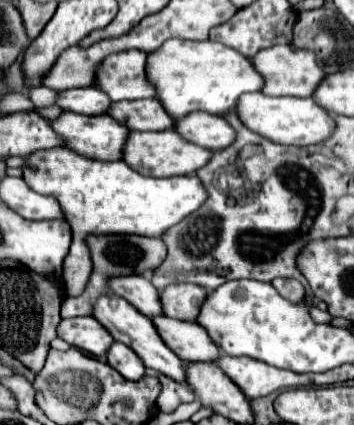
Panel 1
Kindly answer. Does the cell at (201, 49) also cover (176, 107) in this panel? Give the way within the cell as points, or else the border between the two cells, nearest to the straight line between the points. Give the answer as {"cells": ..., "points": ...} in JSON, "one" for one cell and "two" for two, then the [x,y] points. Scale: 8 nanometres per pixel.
{"cells":"one","points":[[199,76]]}

